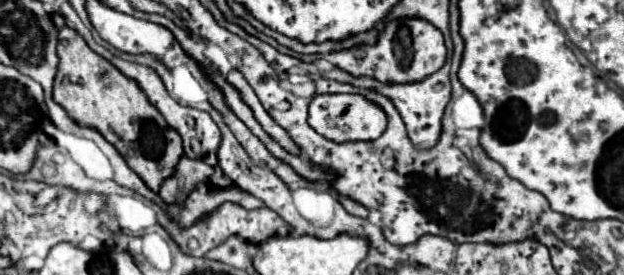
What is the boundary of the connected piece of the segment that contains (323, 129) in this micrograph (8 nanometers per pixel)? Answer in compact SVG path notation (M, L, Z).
M323 94L311 100L307 122L317 134L333 142L371 142L383 134L387 116L379 106L367 102L359 94Z

